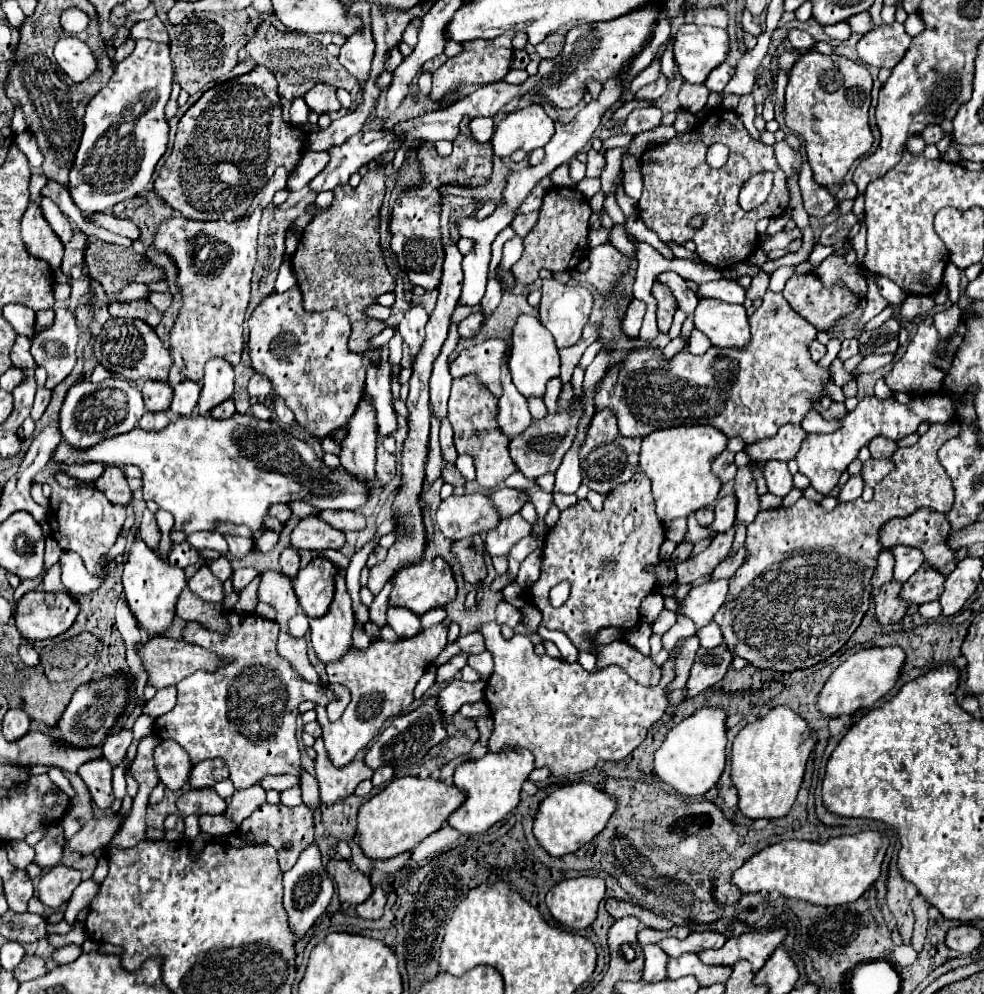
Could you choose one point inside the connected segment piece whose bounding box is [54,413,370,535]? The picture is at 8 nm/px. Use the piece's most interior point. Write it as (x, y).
(202, 470)

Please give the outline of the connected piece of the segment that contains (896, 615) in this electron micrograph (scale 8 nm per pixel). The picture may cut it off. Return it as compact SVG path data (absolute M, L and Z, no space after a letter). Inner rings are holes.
M886 583L882 585L880 593L874 597L874 609L876 609L876 619L880 621L880 625L894 625L898 623L904 615L908 605L904 605L904 601L898 599L902 585Z

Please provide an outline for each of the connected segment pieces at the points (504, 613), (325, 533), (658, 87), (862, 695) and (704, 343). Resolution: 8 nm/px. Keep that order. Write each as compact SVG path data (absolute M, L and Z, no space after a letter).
M500 601L496 607L496 623L516 627L520 623L520 611L514 605L510 605L508 601Z
M310 515L294 527L290 541L292 541L292 547L296 549L318 549L318 551L340 549L344 545L344 533L338 529L332 529L328 523Z
M662 75L658 81L642 87L642 89L636 93L636 101L640 101L640 99L642 99L642 101L656 101L664 91L666 91L666 77Z
M874 647L850 655L824 683L816 697L816 707L824 717L854 715L860 707L870 707L884 697L896 683L900 667L904 663L904 651L900 647Z
M694 329L692 331L692 335L690 335L690 351L700 351L700 353L704 353L706 349L710 347L710 341L708 341L708 337L704 337L698 329Z

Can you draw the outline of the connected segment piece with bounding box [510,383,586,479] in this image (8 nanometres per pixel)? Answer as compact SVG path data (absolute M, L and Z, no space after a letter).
M566 383L562 393L558 395L558 411L546 413L546 417L542 417L542 419L532 419L530 427L510 441L510 457L528 479L538 479L538 477L542 477L546 473L554 473L558 469L562 457L572 447L572 443L578 435L578 423L584 415L584 395L586 393L582 391L582 395L576 397L572 383Z

